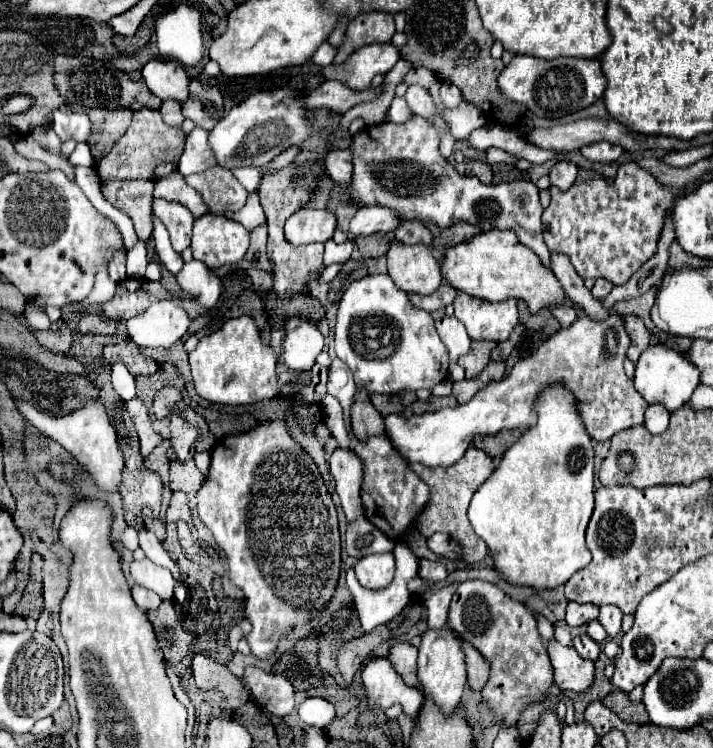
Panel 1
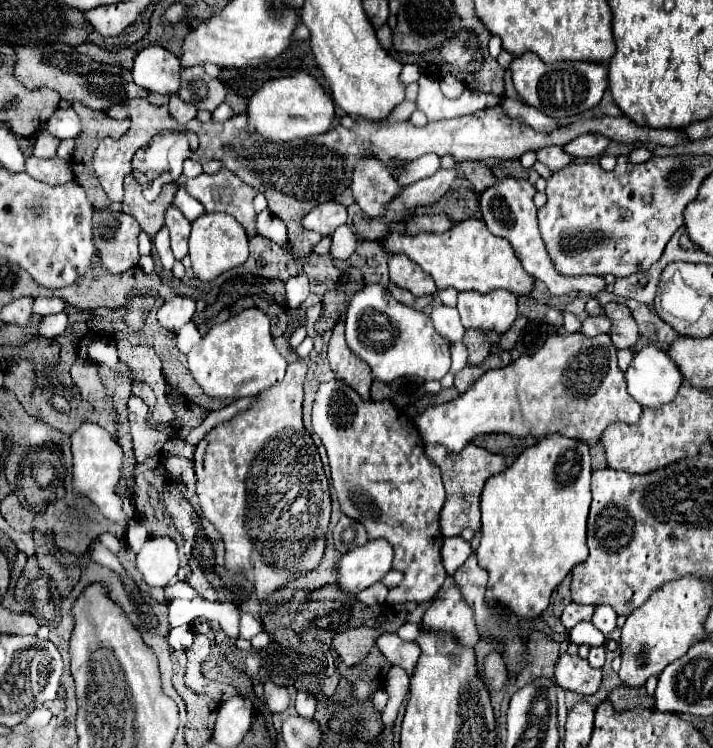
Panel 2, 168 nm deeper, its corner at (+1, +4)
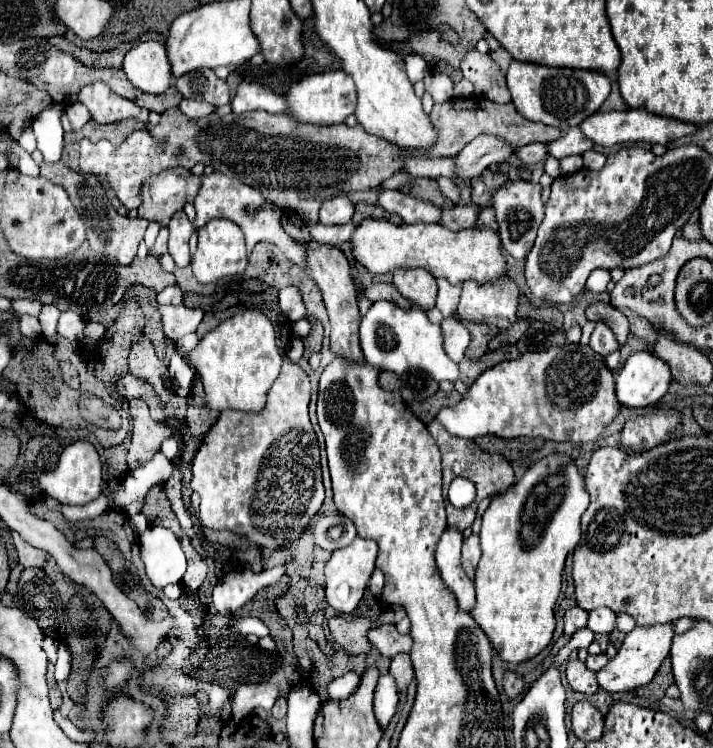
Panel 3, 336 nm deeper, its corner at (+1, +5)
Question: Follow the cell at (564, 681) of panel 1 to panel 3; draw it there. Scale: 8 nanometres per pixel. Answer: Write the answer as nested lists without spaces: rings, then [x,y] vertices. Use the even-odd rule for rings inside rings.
[[[579,659],[575,661],[567,661],[567,683],[573,691],[579,691],[579,693],[585,693],[585,695],[593,695],[597,693],[599,689],[599,683],[597,683],[597,677],[593,671],[587,669],[587,665]]]

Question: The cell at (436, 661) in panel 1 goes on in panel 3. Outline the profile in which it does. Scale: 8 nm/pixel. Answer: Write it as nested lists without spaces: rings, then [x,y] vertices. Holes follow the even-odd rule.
[[[447,527],[437,545],[435,559],[437,559],[437,569],[441,575],[441,581],[457,599],[457,609],[463,613],[471,613],[471,609],[475,605],[475,585],[461,571],[461,561],[459,561],[461,543],[463,543],[461,533],[449,531],[449,527]]]

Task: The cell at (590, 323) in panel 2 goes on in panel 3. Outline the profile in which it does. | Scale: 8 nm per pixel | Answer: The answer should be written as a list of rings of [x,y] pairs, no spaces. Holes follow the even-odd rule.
[[[601,321],[595,323],[595,329],[593,329],[591,339],[589,339],[589,345],[593,347],[593,351],[597,351],[597,353],[603,355],[603,357],[619,349],[619,343],[617,343],[613,331],[609,329],[609,325],[605,325],[605,323],[601,323]]]

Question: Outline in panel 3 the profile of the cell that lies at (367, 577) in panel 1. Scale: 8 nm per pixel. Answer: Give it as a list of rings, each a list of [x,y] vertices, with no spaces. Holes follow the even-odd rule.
[[[357,537],[353,545],[349,547],[343,547],[343,549],[337,549],[333,551],[331,559],[327,561],[325,565],[325,591],[327,591],[327,603],[337,609],[337,611],[343,611],[343,613],[349,613],[357,607],[357,603],[361,601],[363,597],[363,591],[371,579],[371,573],[375,571],[375,559],[377,559],[377,543],[375,541],[369,541],[369,539],[361,539]]]

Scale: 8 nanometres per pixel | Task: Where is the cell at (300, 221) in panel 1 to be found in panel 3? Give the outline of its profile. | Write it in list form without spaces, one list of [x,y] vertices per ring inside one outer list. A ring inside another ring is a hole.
[[[339,195],[321,205],[319,223],[341,225],[341,223],[349,223],[351,215],[353,215],[353,203],[347,199],[347,195]]]

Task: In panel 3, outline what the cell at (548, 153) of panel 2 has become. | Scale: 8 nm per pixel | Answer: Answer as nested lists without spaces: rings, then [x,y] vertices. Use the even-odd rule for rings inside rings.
[[[529,143],[525,147],[521,147],[521,151],[517,151],[519,159],[527,165],[533,165],[533,163],[541,163],[547,159],[547,145],[545,143]]]

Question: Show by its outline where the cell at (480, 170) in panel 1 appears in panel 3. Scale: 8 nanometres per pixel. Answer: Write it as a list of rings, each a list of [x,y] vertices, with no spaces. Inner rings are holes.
[[[485,169],[477,179],[471,181],[471,201],[481,207],[491,207],[491,195],[507,181],[505,175]]]

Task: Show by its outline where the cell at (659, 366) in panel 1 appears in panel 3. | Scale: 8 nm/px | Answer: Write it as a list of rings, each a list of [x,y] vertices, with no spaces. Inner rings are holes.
[[[635,351],[615,377],[615,393],[625,407],[645,407],[657,403],[671,381],[671,369],[663,359],[651,351]]]

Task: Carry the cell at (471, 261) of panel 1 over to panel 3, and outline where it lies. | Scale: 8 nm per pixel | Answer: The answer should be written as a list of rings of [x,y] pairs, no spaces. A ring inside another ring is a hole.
[[[365,219],[351,235],[351,243],[355,259],[371,273],[393,273],[397,267],[423,267],[437,279],[445,277],[451,285],[465,281],[493,283],[501,279],[501,275],[507,277],[507,261],[503,257],[501,241],[491,227],[471,227],[455,233],[439,223],[393,225],[385,219]]]

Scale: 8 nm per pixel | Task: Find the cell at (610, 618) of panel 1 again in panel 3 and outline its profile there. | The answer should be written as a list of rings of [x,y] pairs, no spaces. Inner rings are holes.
[[[597,607],[589,613],[589,623],[587,627],[593,633],[601,633],[601,635],[609,635],[615,629],[615,613],[609,607]]]

